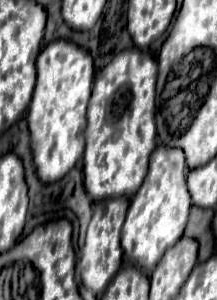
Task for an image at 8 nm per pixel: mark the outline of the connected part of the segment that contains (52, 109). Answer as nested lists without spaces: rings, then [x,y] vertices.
[[[69,40],[49,42],[37,58],[37,84],[27,110],[27,122],[35,154],[33,160],[41,182],[61,180],[83,156],[87,128],[85,110],[91,96],[93,74],[91,54]]]

